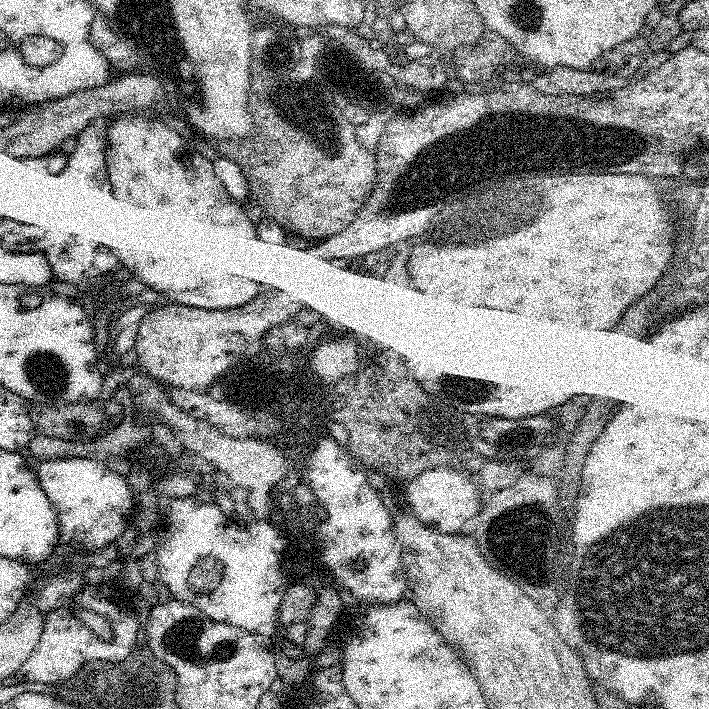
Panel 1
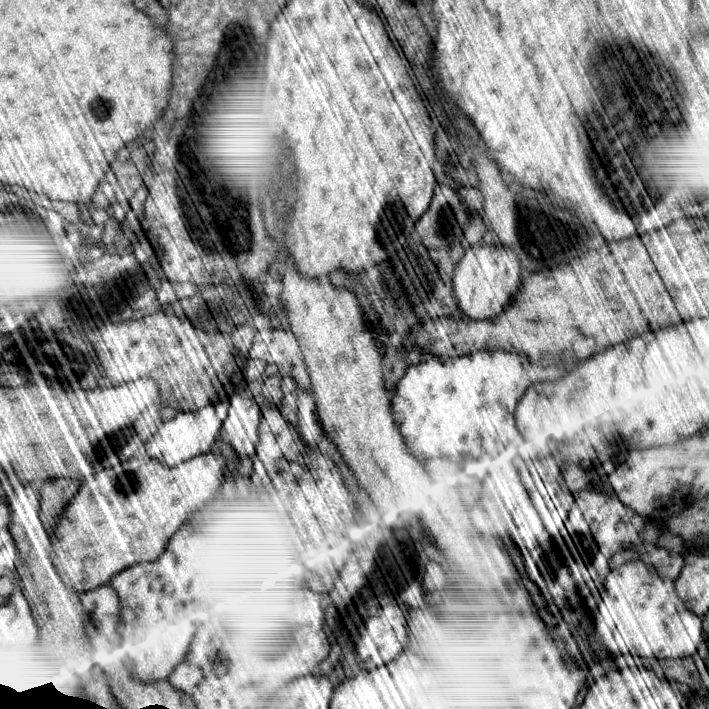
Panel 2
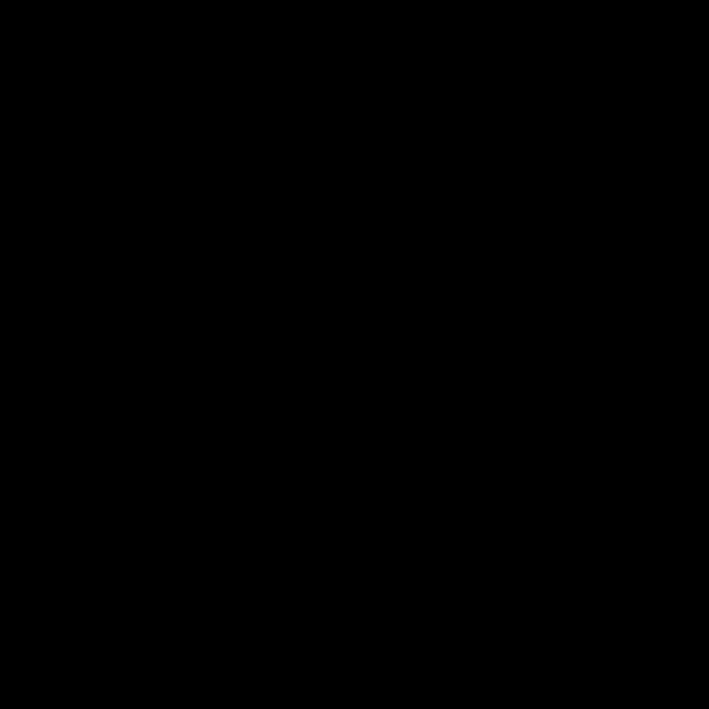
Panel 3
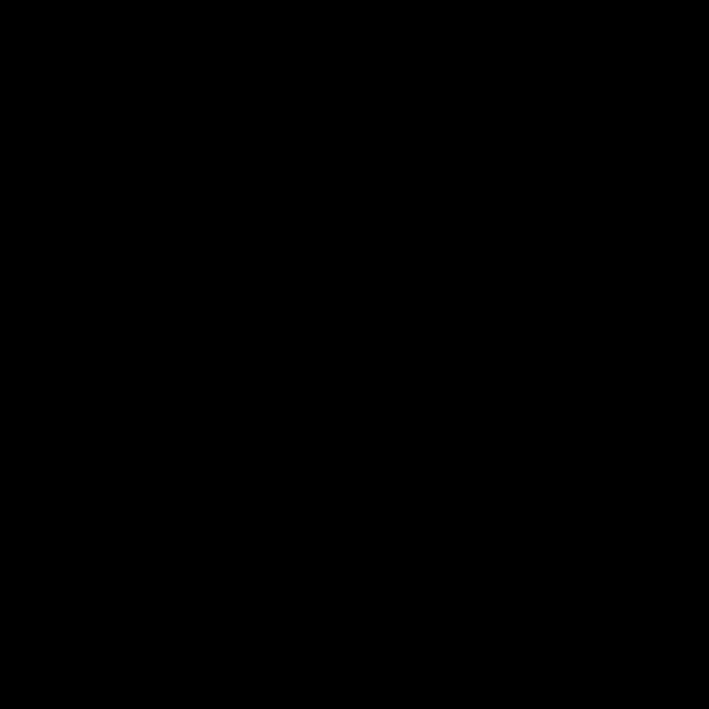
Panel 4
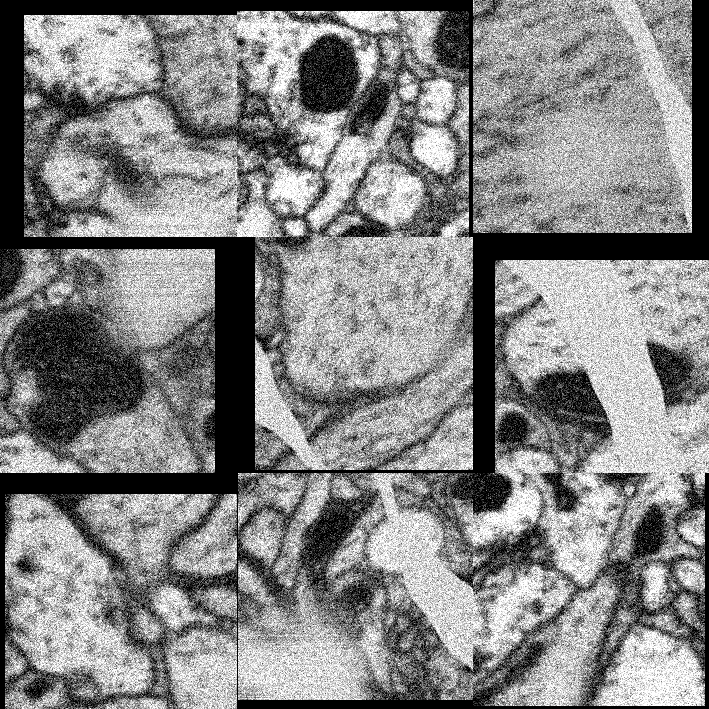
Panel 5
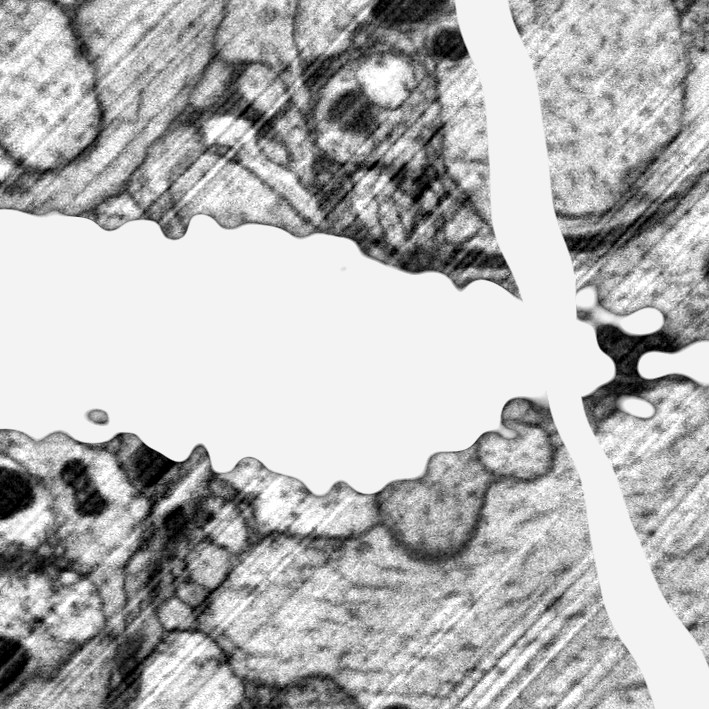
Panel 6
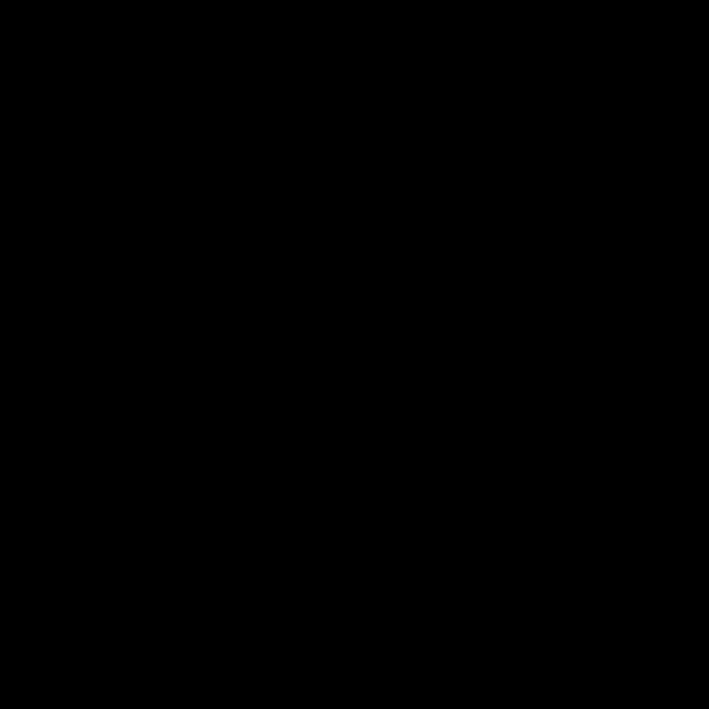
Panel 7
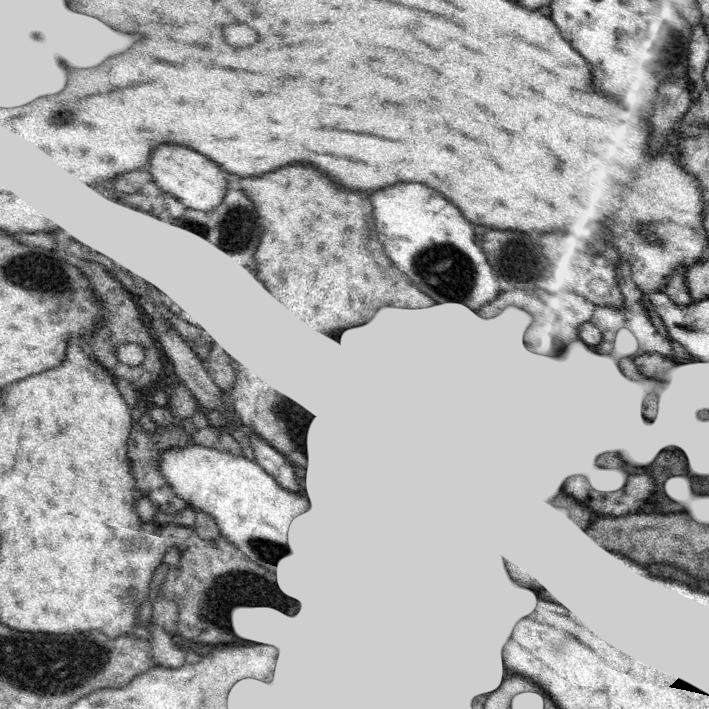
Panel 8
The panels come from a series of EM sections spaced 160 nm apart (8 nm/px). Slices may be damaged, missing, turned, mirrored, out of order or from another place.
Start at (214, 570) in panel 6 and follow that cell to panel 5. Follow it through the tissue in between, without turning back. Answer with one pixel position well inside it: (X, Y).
(690, 574)

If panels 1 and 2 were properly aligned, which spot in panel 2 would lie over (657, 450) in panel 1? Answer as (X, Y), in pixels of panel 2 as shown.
(505, 83)

